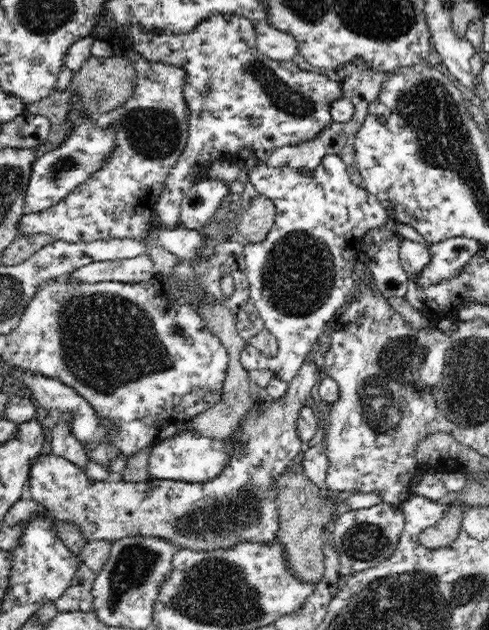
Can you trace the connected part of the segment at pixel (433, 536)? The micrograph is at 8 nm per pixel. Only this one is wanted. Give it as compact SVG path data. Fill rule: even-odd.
M448 506L442 520L419 534L420 543L430 551L450 546L458 538L461 529L462 512L460 506Z

